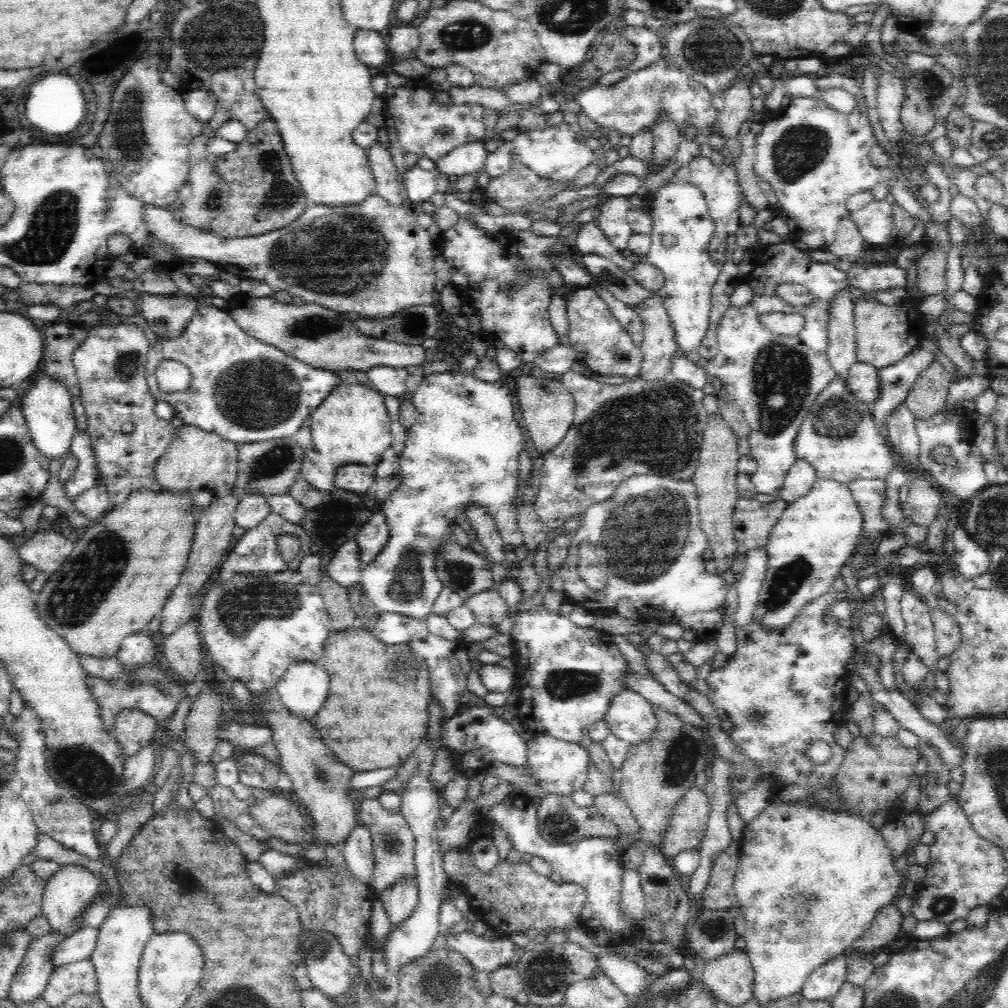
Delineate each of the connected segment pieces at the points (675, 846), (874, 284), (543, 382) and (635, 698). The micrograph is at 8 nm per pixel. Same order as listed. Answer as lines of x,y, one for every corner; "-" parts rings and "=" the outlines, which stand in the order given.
698,785
685,792
675,807
664,840
658,846
668,859
700,846
711,812
709,797
=
893,263
873,264
869,268
850,267
847,280
852,288
859,288
865,292
872,290
890,290
906,288
907,272
=
528,373
516,379
516,396
518,396
518,404
520,404
530,438
537,450
542,454
554,450
572,426
575,415
573,396
560,381
547,377
540,379
=
631,690
617,694
604,721
613,736
631,748
650,742
658,730
656,710

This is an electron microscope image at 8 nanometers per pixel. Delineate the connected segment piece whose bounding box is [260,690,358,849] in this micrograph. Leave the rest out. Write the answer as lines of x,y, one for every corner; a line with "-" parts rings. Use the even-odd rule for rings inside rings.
275,690
264,692
264,694
260,695
260,699
262,699
264,703
268,703
266,710
264,710
264,718
266,718
266,722
268,722
268,728
274,733
273,744
280,753
279,764
292,781
290,792
292,793
293,800
306,809
307,814
312,817
312,822
314,822
312,843
324,849
326,847
342,848
348,835
351,835
351,832
356,830
356,826
358,825
356,808
354,808
355,801
350,797
349,793
354,770
350,770
350,768
344,766
344,763
336,758
334,752
324,746
324,742
322,742
320,736
318,736
318,731
308,720
303,720
302,718
297,718
290,714
281,704

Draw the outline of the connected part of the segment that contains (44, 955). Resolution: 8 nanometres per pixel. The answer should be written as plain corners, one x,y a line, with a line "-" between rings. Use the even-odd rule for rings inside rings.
50,930
42,936
32,937
24,959
14,974
7,998
20,1004
41,996
55,968
52,963
53,952
68,936
69,932

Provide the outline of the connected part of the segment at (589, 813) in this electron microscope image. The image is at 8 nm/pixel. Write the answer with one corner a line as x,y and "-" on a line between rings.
548,795
541,801
537,808
538,833
542,838
552,844
570,844
585,838
616,838
620,836
616,826
606,821
594,808
592,810
581,810
577,808
569,796

